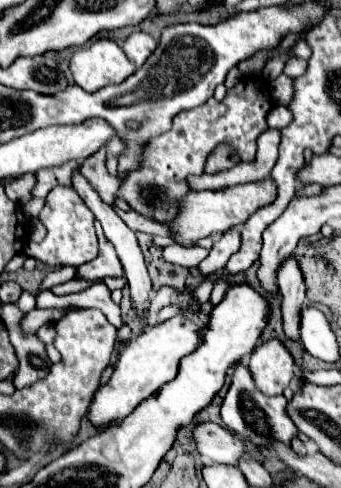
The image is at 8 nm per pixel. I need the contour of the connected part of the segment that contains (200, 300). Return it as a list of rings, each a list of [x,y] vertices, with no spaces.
[[[206,280],[196,290],[193,291],[193,297],[197,303],[201,305],[208,301],[212,289],[213,284]]]

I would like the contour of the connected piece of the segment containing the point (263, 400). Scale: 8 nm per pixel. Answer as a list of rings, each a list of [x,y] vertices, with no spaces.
[[[241,362],[235,366],[233,384],[231,384],[227,396],[223,398],[221,418],[223,418],[223,422],[227,424],[229,430],[233,430],[235,434],[239,434],[245,440],[253,442],[255,446],[257,444],[259,446],[271,446],[271,442],[275,442],[275,440],[291,446],[291,440],[299,436],[297,426],[293,424],[293,420],[287,414],[287,402],[283,400],[283,396],[275,396],[275,398],[263,396],[255,388],[255,384],[253,384],[253,380],[247,372],[247,366],[241,364]]]

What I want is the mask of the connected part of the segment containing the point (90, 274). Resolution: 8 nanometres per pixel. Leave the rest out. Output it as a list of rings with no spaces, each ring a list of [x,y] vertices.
[[[95,220],[94,226],[99,245],[98,256],[95,260],[91,260],[91,262],[85,262],[85,264],[77,266],[75,280],[87,280],[87,282],[99,284],[99,282],[103,282],[107,276],[121,278],[121,276],[123,276],[123,268],[121,268],[121,262],[119,262],[119,258],[117,258],[117,252],[115,252],[115,248],[113,248],[113,244],[105,238],[99,221]]]

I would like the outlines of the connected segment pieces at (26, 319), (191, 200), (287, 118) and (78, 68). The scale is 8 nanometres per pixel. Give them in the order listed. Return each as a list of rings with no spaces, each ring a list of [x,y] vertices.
[[[35,308],[23,316],[23,320],[19,322],[19,328],[21,328],[23,336],[29,336],[29,334],[35,334],[37,328],[41,328],[45,322],[59,320],[61,314],[63,314],[63,310],[39,310],[39,308]]]
[[[263,178],[259,182],[249,182],[249,184],[237,184],[221,190],[203,190],[203,192],[191,192],[187,200],[183,200],[179,208],[179,216],[169,222],[175,230],[175,242],[183,246],[191,246],[195,240],[211,236],[211,234],[223,234],[231,230],[233,226],[245,224],[259,208],[265,208],[271,204],[271,200],[277,198],[277,184],[275,180]]]
[[[275,106],[271,108],[269,116],[267,116],[267,122],[269,122],[269,128],[287,128],[291,122],[293,122],[293,114],[287,106]]]
[[[107,38],[77,50],[69,60],[69,68],[75,84],[85,92],[97,92],[103,86],[121,84],[135,72],[135,64],[113,40]]]

